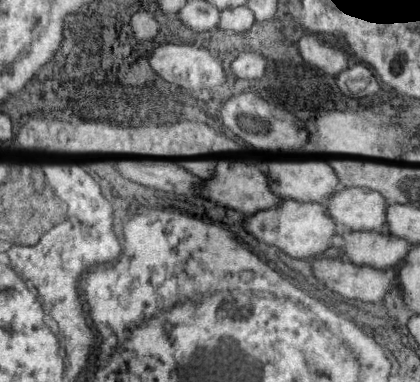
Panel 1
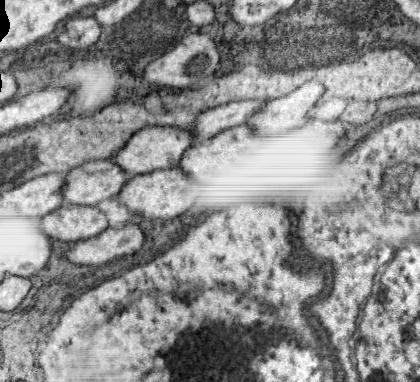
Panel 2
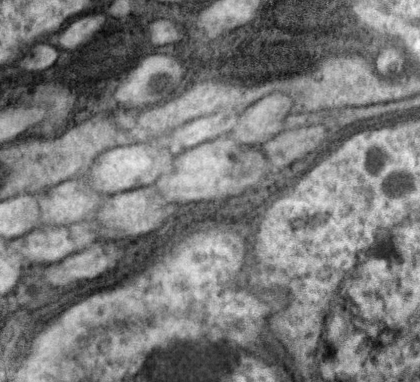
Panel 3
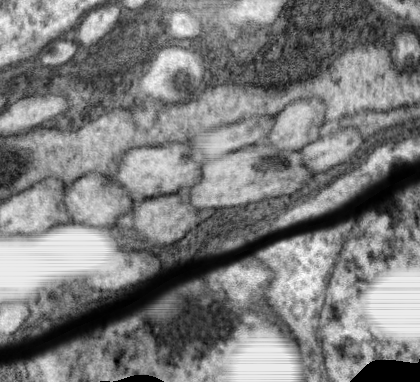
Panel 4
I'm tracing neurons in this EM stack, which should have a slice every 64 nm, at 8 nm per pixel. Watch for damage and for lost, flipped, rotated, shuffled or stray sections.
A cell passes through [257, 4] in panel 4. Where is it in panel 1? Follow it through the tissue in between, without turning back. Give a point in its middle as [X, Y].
[181, 65]

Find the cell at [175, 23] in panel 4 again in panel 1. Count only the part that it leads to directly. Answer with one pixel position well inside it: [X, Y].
[248, 65]

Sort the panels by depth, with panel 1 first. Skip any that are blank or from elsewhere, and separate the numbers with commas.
1, 2, 3, 4

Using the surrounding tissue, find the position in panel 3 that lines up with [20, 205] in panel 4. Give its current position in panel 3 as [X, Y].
[3, 210]

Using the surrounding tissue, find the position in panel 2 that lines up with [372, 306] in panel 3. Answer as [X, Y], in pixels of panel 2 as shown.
[406, 294]

